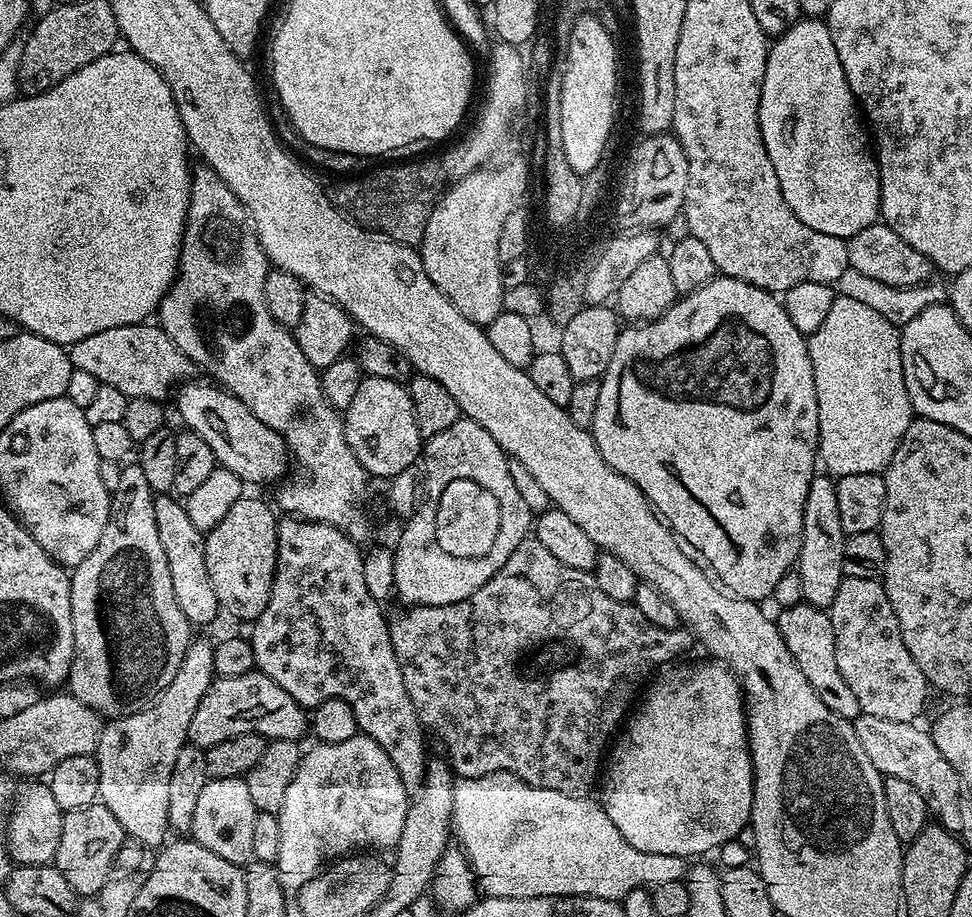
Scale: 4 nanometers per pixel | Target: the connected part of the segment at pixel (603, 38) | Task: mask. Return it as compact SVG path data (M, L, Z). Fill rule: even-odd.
M592 15L578 16L571 22L568 32L568 45L562 52L562 71L559 73L561 80L561 126L562 126L562 149L565 151L566 159L573 170L579 174L585 174L594 170L596 166L605 159L604 147L608 144L608 139L612 136L612 123L616 120L616 44L613 33L606 30L606 26L599 21L598 17Z

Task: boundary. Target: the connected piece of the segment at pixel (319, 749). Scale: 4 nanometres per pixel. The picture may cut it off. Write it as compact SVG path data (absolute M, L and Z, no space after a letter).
M357 734L354 738L346 738L346 742L317 743L315 747L301 755L300 765L290 786L286 786L286 798L282 798L278 813L279 847L274 867L280 885L288 894L295 894L306 882L314 879L325 865L339 857L346 857L357 850L395 849L408 823L409 789L404 787L386 750L382 750L374 738Z

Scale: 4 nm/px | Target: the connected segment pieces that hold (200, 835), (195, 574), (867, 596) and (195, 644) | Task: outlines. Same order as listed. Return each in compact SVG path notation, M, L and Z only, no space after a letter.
M235 776L234 778L209 780L206 786L202 786L202 794L198 797L190 836L207 850L218 854L219 858L226 858L226 862L243 866L249 863L254 856L253 829L256 816L254 801L250 798L250 790L246 790L246 782L243 778Z
M176 498L156 500L156 521L158 522L158 539L166 550L166 562L170 566L174 598L182 606L182 614L186 614L189 622L196 623L197 620L200 624L210 623L212 612L219 613L221 606L218 598L212 595L210 574L204 572L205 533L197 532L194 522L190 522L181 501Z
M845 576L838 586L838 594L834 594L830 615L834 626L834 650L838 654L838 670L842 670L846 686L850 686L851 692L857 696L861 713L874 718L886 718L890 722L919 721L919 716L924 712L924 703L928 700L930 685L918 662L910 658L906 642L902 642L902 630L898 626L894 606L890 606L890 598L886 598L883 583L870 577Z
M193 639L189 643L182 666L178 666L174 682L170 682L170 686L166 686L160 696L141 712L109 719L100 729L100 741L94 753L98 762L99 803L106 805L110 814L114 814L118 822L122 822L125 837L131 838L135 843L146 844L153 850L159 849L165 843L164 835L169 835L170 832L166 814L170 802L170 774L174 774L174 758L178 758L178 750L182 750L188 740L188 727L194 718L194 710L198 710L198 702L202 702L214 679L213 647L211 639Z

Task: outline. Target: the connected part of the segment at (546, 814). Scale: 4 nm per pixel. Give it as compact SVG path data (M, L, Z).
M495 772L486 774L478 778L457 779L452 785L454 790L454 810L452 811L452 827L455 839L459 847L468 858L468 863L472 865L472 872L476 876L476 883L479 891L485 897L497 896L498 898L538 898L539 896L589 896L590 898L602 898L603 900L623 901L626 894L639 888L649 890L663 886L665 882L678 882L684 880L686 876L686 860L683 856L674 854L650 854L630 846L622 834L618 834L618 826L610 822L610 818L604 812L599 803L595 804L592 798L570 798L566 794L558 794L558 790L542 790L530 786L526 781L520 780L509 772Z

